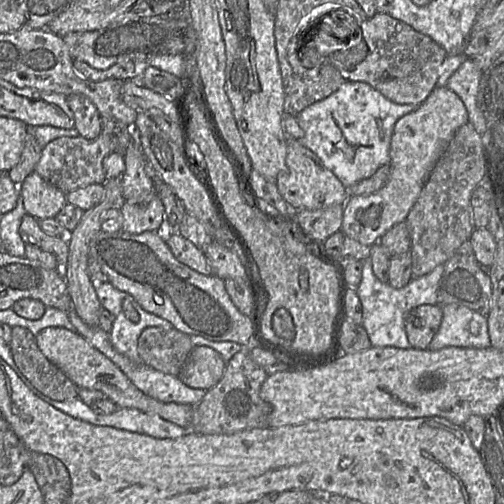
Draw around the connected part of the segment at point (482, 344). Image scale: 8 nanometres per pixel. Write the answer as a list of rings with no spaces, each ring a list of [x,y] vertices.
[[[460,304],[442,307],[443,319],[440,328],[428,349],[445,347],[485,349],[491,347],[487,317]]]

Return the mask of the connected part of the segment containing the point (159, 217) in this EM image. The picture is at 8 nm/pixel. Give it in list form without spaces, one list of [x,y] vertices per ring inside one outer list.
[[[157,194],[146,204],[124,202],[121,213],[123,223],[121,230],[130,234],[155,231],[164,219],[164,206]]]

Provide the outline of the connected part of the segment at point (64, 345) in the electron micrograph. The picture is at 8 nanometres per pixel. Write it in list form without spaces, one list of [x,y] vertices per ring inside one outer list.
[[[47,327],[35,337],[45,357],[60,368],[78,388],[101,391],[119,408],[136,408],[143,412],[155,413],[183,428],[191,428],[195,406],[172,402],[163,403],[145,395],[134,386],[116,364],[94,348],[77,331],[64,327]]]

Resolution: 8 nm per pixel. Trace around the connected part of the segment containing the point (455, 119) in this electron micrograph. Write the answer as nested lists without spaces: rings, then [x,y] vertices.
[[[435,87],[416,111],[395,124],[390,143],[390,177],[377,192],[349,196],[343,208],[341,231],[361,244],[373,246],[394,225],[405,221],[417,201],[435,164],[456,131],[469,122],[468,112],[459,96],[449,88]]]

